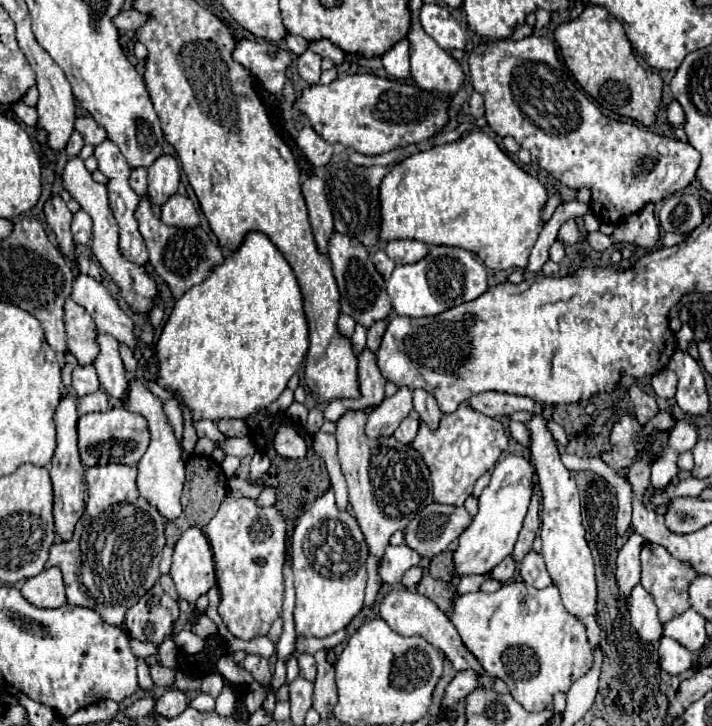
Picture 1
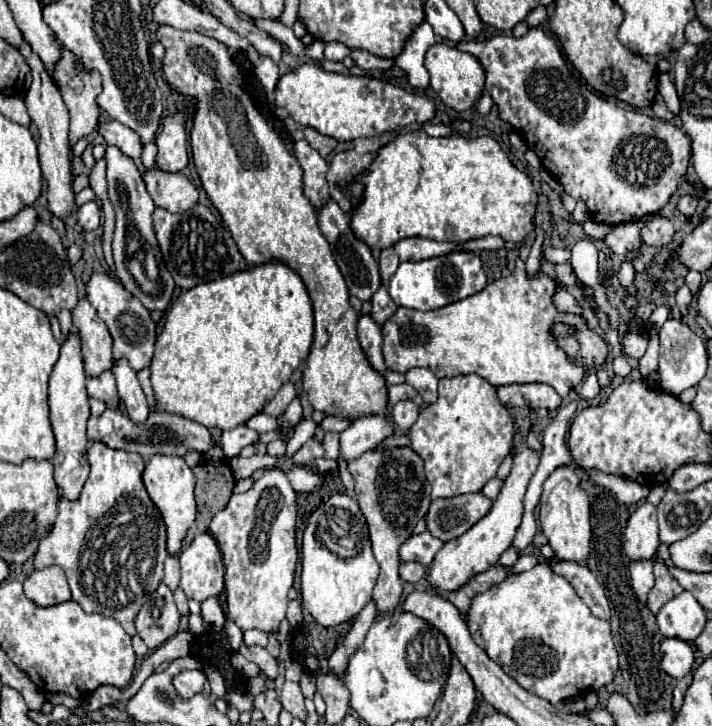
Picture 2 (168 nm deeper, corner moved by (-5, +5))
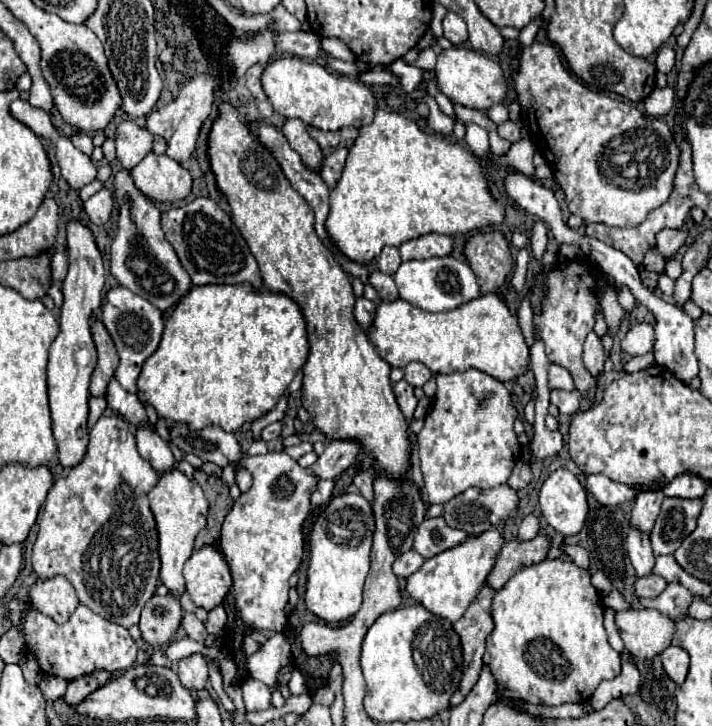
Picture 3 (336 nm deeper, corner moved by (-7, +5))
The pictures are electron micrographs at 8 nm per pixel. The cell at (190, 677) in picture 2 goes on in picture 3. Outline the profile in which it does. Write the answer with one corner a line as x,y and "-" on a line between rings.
193,654
179,662
179,680
187,690
203,690
209,676
207,676
207,660
203,654

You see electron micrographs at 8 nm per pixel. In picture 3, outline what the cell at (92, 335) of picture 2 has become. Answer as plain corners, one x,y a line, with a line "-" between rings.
93,320
91,334
93,334
93,342
97,346
97,366
93,370
89,390
91,390
91,396
103,396
109,378
115,374
115,370
119,366
119,356
117,356
115,344
113,344
107,328
103,326
103,322

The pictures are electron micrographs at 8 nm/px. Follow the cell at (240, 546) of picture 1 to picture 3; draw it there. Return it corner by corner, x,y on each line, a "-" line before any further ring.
331,440
325,448
325,452
319,456
317,464
313,466
313,476
301,468
293,458
289,458
285,452
267,452
265,456
249,456
243,454
243,462
239,462
243,468
247,468
253,474
253,486
249,492
241,494
231,512
225,516
221,524
221,550
223,556
231,568
233,576
233,596
235,606
241,614
241,620
255,628
255,630
269,630
269,632
283,632
287,624
287,600
289,600
289,578
297,572
301,558
303,558
303,520
309,514
309,496
317,484
317,478
335,478
343,470
347,470
351,464
357,462
357,456
361,454
361,444
357,440

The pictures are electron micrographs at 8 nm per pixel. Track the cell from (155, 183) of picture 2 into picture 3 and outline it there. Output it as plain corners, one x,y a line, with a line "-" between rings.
149,152
133,170
135,186
155,202
181,202
191,194
191,174
173,158

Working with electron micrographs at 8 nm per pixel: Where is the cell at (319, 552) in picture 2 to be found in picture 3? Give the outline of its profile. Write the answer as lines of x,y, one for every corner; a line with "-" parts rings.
341,494
319,514
311,530
311,558
307,570
307,608
325,622
341,622
359,612
363,584
371,570
371,540
375,518
369,500
361,494

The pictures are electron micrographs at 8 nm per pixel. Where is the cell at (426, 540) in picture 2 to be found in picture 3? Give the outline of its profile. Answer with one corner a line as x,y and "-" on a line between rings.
431,518
431,520
423,520
423,524
419,526
419,532
415,536
415,550
423,556
423,558
433,558
435,554
457,546
459,542
463,542
469,534
463,530
455,530
449,528
443,518

